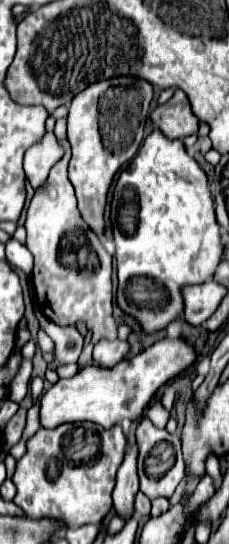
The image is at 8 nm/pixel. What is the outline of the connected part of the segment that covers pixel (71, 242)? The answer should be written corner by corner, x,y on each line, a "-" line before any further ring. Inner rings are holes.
65,118
57,120
55,124
55,136
59,140
59,144
63,146
65,154
63,158
51,168
49,172
49,178
45,180
45,184
35,190
35,196
29,204
29,210
27,210
27,222
25,222
25,228
27,228
27,248
29,252
33,254
35,258
35,268
33,268
33,286
35,286
35,296
37,296
37,302
39,302
39,308
41,312
53,320
55,324
59,326
75,326
77,322
85,322
87,324
87,330
89,332
98,332
99,330
105,330
105,339
116,340
118,325
113,317
113,292
112,292
112,266
113,258
105,252
105,248
101,246
101,242
97,240
97,236
93,236
93,232
87,228
87,224
79,218
79,210
77,210
77,202
75,202
75,192
73,192
73,186
67,178
67,166
69,166
69,160
71,160
71,146
69,146
69,140
67,140
67,128
65,128

